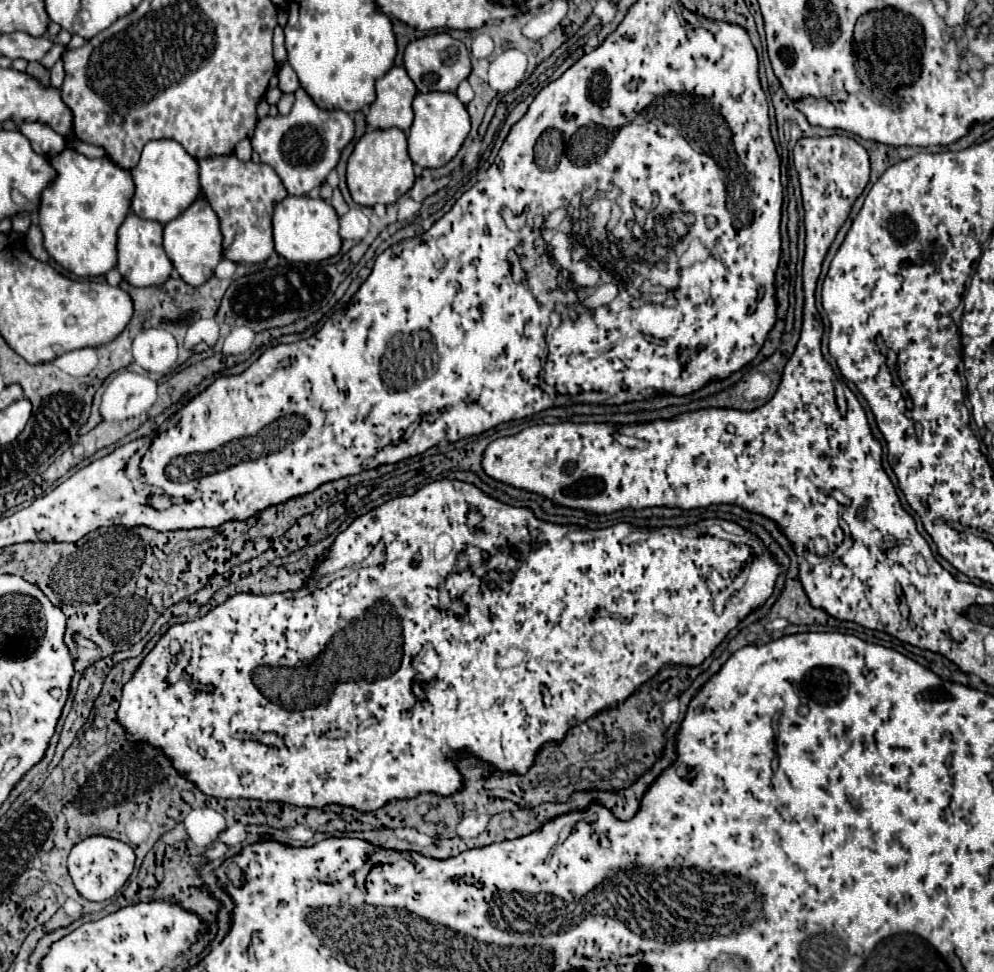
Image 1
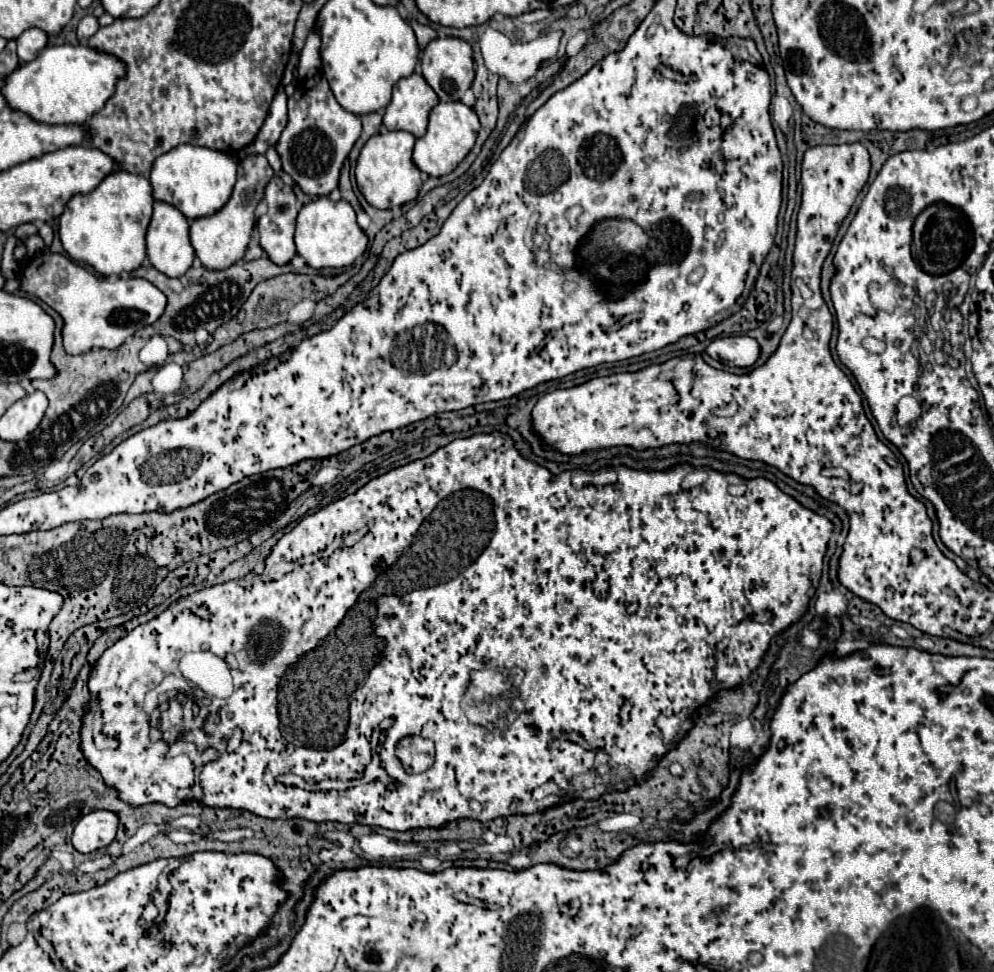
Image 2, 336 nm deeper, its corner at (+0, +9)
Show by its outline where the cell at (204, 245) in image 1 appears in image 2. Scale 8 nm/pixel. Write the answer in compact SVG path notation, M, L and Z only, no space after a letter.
M257 154L257 156L247 156L239 162L239 172L237 172L237 184L235 190L229 198L229 202L213 216L205 216L205 218L197 218L191 220L191 244L195 248L197 258L203 262L205 268L209 270L225 270L229 266L233 266L237 260L241 260L245 256L247 244L251 240L257 216L257 204L263 200L265 196L265 184L269 184L269 180L273 178L273 168L269 166L267 158Z

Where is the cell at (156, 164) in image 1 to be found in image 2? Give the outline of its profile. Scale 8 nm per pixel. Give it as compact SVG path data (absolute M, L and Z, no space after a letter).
M181 144L155 160L149 176L153 198L179 208L189 220L211 216L225 206L225 200L229 200L235 186L237 166L239 158L229 156L227 152L213 152L211 148L193 148L189 144Z

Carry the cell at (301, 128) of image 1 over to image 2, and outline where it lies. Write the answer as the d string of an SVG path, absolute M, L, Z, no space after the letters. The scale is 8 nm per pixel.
M317 74L305 80L289 98L289 122L275 148L281 156L283 170L291 174L295 184L299 184L305 194L327 196L337 188L341 166L359 134L359 116L345 112L335 100L325 76Z

